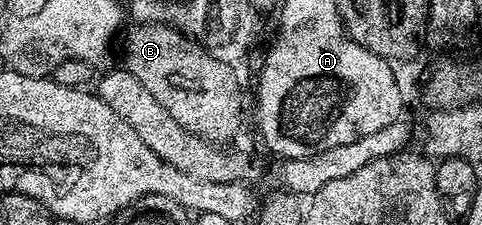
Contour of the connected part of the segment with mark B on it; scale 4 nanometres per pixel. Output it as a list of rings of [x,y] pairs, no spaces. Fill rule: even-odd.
[[[134,22],[129,26],[131,28],[127,27],[120,36],[121,67],[130,72],[132,78],[136,78],[180,126],[184,126],[184,130],[219,146],[230,142],[238,132],[238,119],[242,116],[242,104],[234,100],[238,96],[234,89],[238,84],[235,69],[212,58],[199,41],[189,40],[184,33],[167,24]]]

